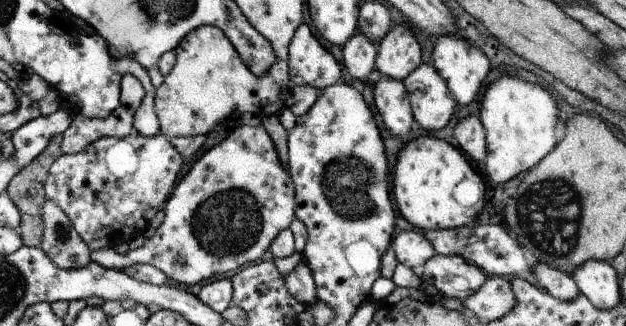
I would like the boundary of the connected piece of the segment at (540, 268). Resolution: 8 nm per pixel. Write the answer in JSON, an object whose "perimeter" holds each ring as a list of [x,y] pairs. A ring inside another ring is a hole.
{"perimeter":[[[537,262],[532,266],[532,272],[538,280],[537,288],[562,302],[574,302],[578,298],[578,294],[581,294],[571,275],[550,267],[544,262]]]}

